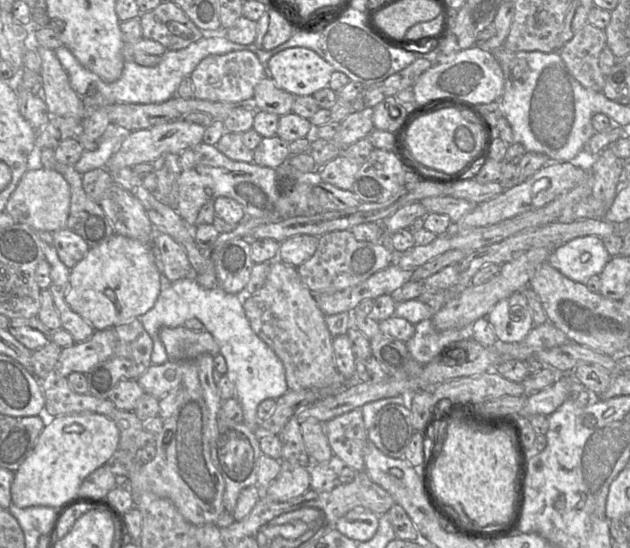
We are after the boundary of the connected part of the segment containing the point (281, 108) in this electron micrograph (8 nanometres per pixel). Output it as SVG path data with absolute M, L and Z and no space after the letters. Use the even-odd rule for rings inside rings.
M267 76L255 86L251 107L256 111L282 116L291 112L294 98L294 95L278 87Z

